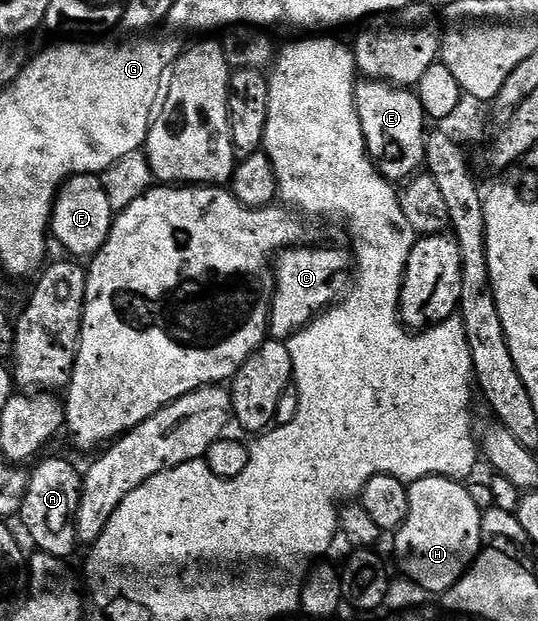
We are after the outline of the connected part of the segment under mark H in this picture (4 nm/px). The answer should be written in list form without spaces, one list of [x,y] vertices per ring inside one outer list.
[[[432,474],[420,480],[410,481],[409,514],[405,522],[395,533],[394,559],[399,559],[402,575],[407,576],[432,594],[442,594],[455,585],[463,577],[464,572],[475,563],[475,557],[484,547],[481,534],[483,513],[477,502],[469,494],[469,490],[460,481],[451,479],[446,474]]]

